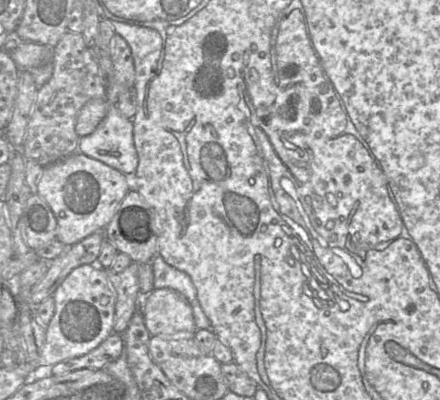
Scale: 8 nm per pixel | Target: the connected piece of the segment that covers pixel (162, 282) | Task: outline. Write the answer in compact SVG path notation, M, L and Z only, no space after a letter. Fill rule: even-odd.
M158 256L152 260L155 289L172 289L180 293L192 307L197 329L212 330L211 324L204 314L196 295L191 278L183 271L174 268Z

